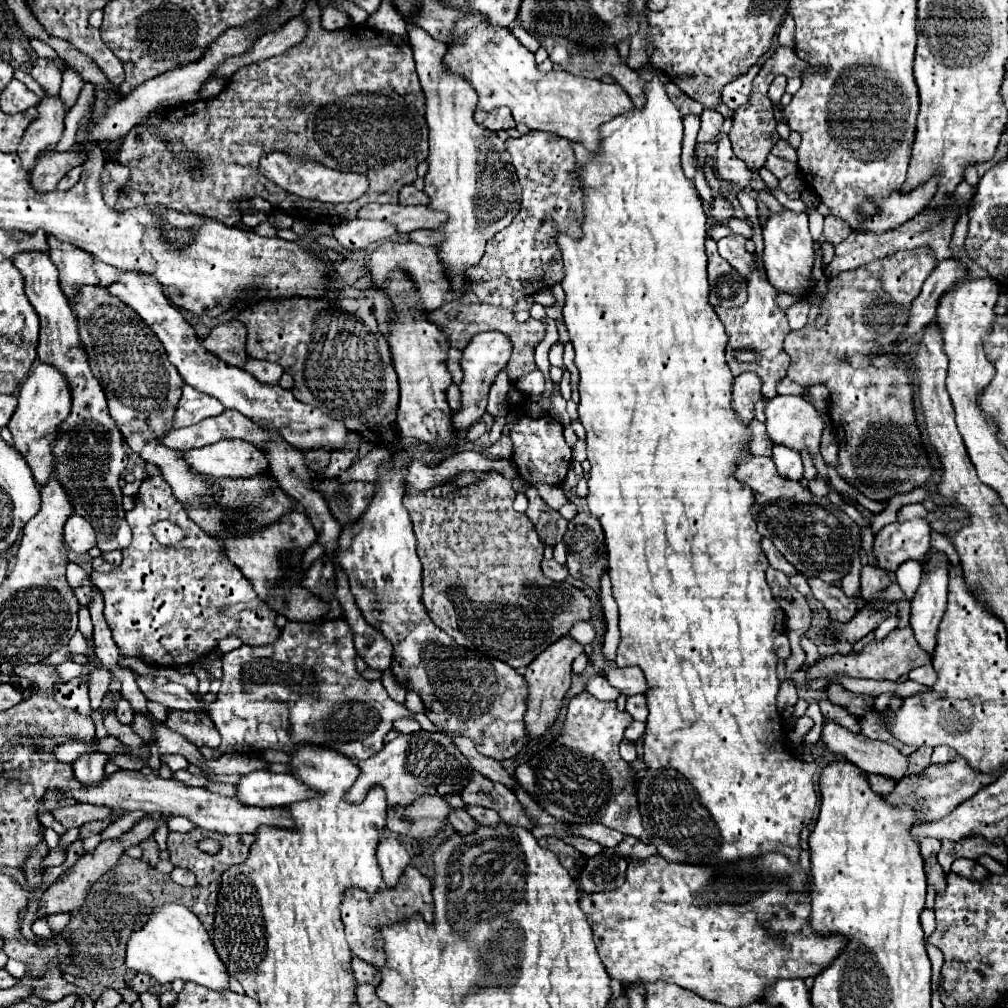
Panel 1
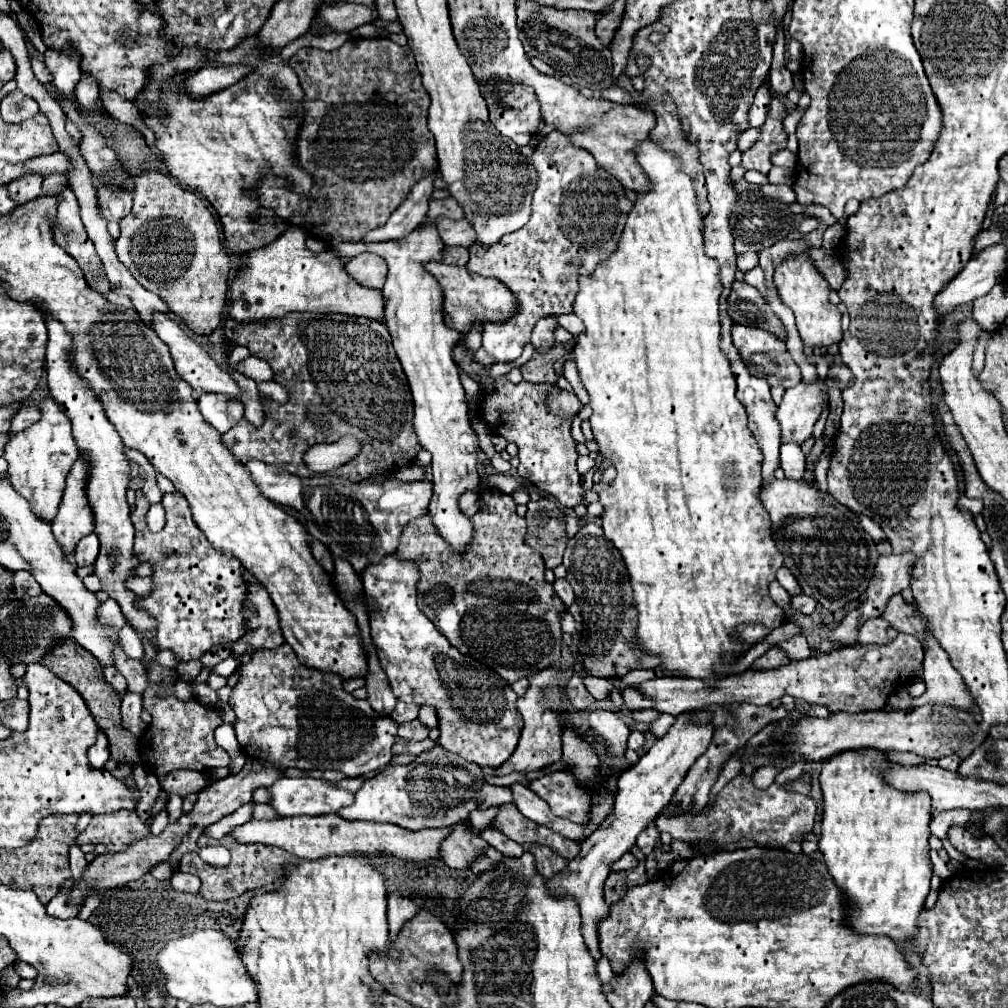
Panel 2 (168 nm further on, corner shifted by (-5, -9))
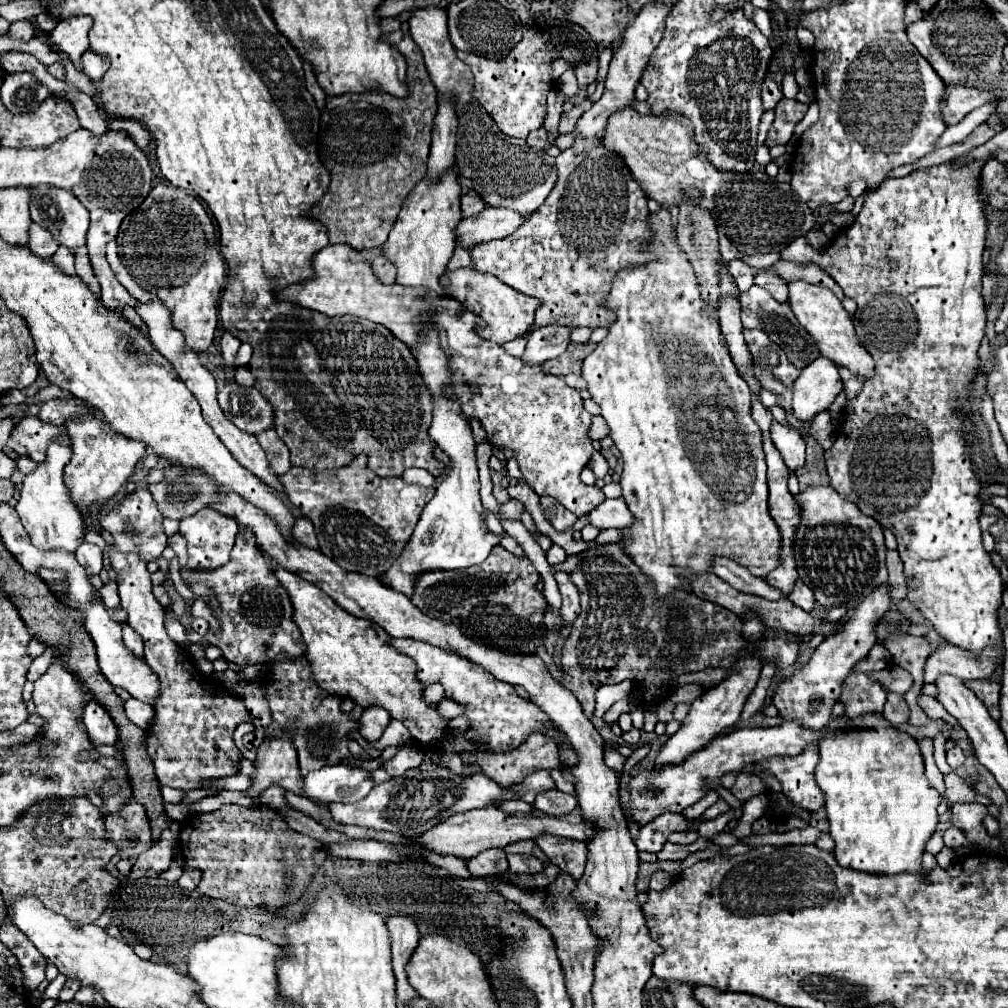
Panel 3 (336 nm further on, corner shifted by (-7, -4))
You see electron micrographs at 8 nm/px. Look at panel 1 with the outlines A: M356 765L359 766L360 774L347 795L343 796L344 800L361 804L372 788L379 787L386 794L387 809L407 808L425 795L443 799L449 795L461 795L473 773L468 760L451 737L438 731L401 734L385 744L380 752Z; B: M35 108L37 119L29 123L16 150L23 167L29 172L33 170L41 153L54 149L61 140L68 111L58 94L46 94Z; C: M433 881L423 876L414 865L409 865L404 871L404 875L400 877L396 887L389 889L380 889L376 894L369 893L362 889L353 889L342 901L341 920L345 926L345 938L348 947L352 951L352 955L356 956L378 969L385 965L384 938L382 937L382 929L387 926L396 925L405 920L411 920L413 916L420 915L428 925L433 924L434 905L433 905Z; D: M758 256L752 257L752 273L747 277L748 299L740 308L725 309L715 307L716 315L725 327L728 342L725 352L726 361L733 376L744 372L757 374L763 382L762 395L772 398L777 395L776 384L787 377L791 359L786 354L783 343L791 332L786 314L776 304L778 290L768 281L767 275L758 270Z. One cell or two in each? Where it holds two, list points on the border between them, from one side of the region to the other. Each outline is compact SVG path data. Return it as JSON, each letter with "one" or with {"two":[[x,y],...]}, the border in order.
{"A":"one","B":"one","C":"one","D":"one"}

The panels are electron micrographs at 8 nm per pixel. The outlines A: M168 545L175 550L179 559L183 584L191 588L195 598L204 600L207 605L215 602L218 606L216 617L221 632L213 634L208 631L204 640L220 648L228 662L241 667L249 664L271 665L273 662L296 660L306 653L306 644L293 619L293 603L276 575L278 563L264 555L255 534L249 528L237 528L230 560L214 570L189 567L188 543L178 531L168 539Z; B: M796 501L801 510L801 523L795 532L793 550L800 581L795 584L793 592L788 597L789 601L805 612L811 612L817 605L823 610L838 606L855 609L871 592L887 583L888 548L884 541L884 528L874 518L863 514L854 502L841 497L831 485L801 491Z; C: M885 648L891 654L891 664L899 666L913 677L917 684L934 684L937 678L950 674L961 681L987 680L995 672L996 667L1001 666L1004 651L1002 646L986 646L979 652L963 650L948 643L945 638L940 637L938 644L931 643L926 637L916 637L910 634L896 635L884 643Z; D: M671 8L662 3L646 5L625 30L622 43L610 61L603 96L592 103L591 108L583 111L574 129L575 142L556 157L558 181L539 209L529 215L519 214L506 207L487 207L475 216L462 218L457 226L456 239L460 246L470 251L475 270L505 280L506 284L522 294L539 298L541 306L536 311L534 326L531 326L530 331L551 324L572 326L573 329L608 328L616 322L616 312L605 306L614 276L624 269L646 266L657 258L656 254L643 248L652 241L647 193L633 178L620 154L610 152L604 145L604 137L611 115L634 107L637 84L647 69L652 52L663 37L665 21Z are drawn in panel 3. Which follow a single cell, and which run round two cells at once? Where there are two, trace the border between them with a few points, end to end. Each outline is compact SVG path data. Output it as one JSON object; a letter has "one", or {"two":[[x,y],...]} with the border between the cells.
{"A":"one","B":{"two":[[800,581],[813,593],[817,604]]},"C":{"two":[[947,643],[941,644],[926,660],[922,669],[924,683]]},"D":{"two":[[530,215],[510,235],[490,239],[486,242],[477,242],[468,249]]}}

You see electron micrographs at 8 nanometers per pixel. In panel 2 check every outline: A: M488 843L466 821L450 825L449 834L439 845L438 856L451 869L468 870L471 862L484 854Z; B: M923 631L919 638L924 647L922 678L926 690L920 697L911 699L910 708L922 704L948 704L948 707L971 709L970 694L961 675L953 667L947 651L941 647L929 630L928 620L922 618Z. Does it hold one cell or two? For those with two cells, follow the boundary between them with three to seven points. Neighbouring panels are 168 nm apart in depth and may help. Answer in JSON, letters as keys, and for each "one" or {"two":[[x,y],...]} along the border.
{"A":"one","B":"one"}

